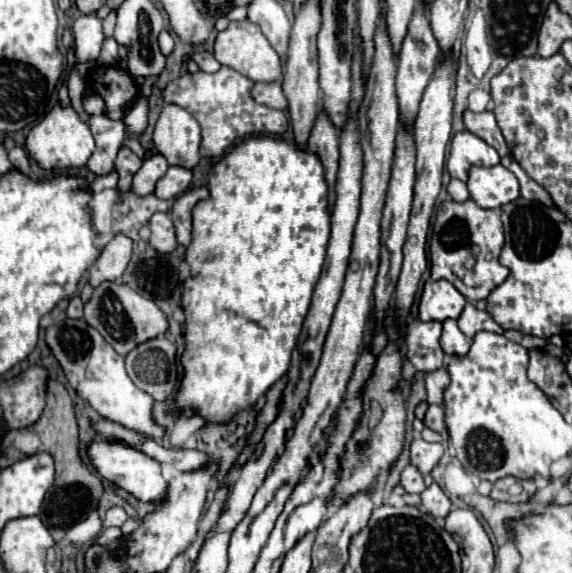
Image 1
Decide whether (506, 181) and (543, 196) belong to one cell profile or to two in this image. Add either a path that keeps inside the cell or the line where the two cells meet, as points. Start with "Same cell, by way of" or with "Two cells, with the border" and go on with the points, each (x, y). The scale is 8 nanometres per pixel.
Two cells, with the border (500, 163), (517, 177), (520, 184), (520, 197)

